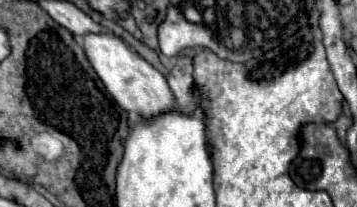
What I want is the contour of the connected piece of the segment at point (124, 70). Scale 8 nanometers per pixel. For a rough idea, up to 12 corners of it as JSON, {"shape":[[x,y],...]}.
{"shape":[[111,32],[83,48],[113,100],[143,120],[175,108],[167,78]]}

